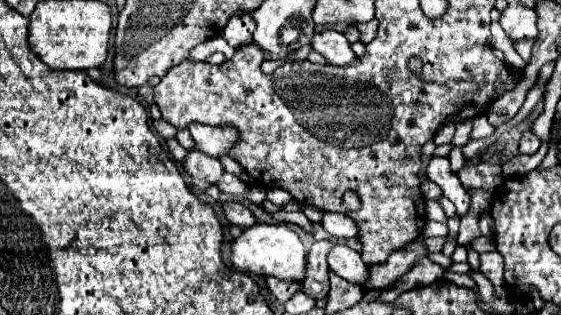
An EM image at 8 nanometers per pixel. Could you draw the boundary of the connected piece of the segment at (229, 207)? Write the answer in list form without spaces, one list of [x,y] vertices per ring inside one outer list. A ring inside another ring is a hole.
[[[230,200],[230,202],[220,202],[220,204],[222,204],[224,216],[228,218],[230,224],[236,224],[240,228],[250,228],[250,224],[256,224],[252,212],[246,206],[242,206],[240,202]]]

